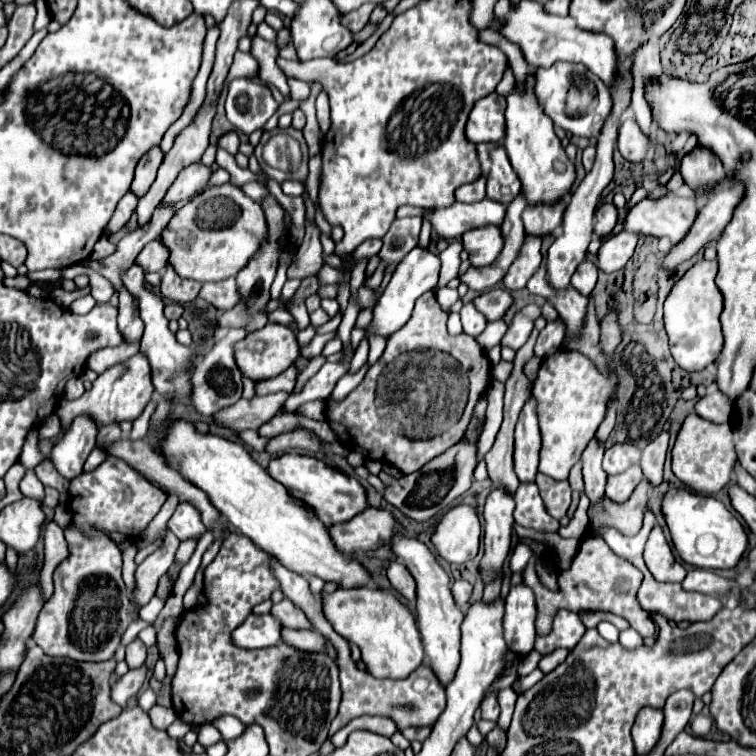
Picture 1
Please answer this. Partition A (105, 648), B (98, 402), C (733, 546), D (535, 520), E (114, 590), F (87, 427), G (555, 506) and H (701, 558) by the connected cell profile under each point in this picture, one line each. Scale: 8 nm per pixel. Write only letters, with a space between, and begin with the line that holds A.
A E
B
C H
D
F
G

